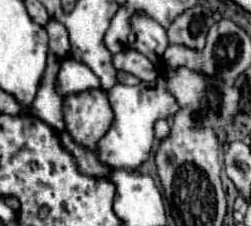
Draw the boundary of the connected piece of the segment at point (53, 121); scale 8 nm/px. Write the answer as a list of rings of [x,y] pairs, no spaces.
[[[49,54],[47,70],[45,70],[43,80],[41,80],[37,98],[35,98],[33,106],[31,106],[31,114],[37,116],[37,118],[41,118],[51,128],[63,132],[65,130],[63,128],[63,116],[61,116],[63,98],[55,92],[55,76],[57,76],[57,72],[59,72],[59,60]]]

